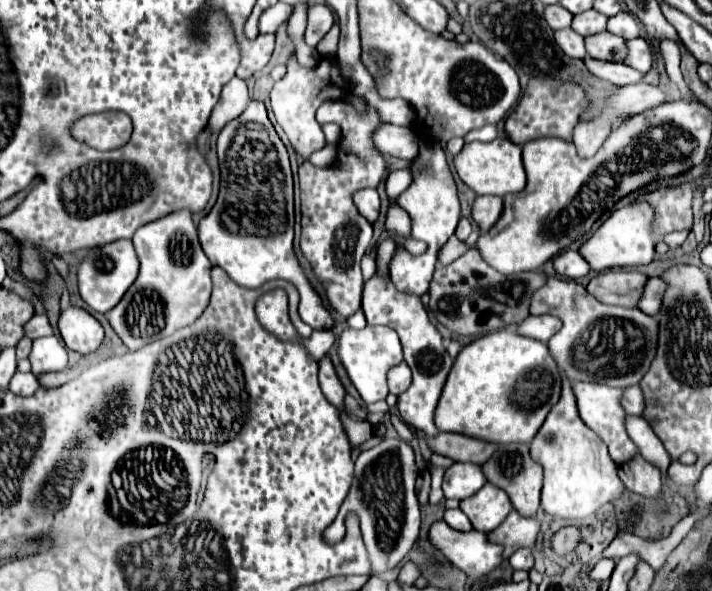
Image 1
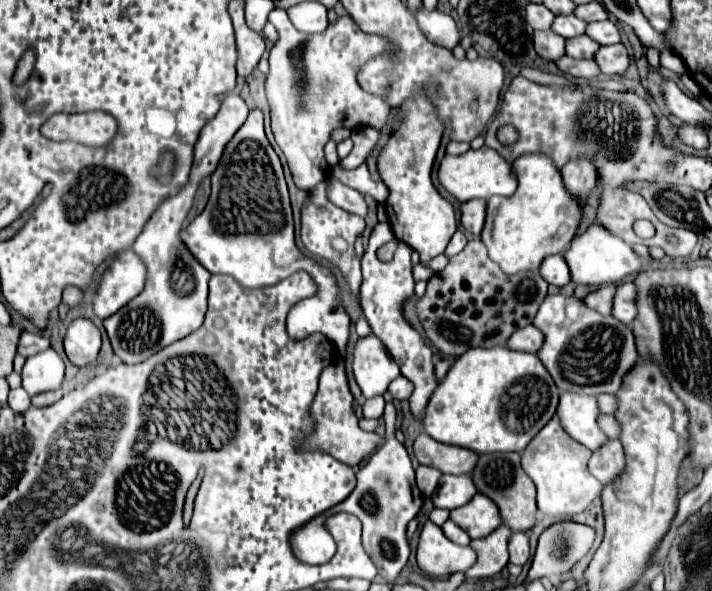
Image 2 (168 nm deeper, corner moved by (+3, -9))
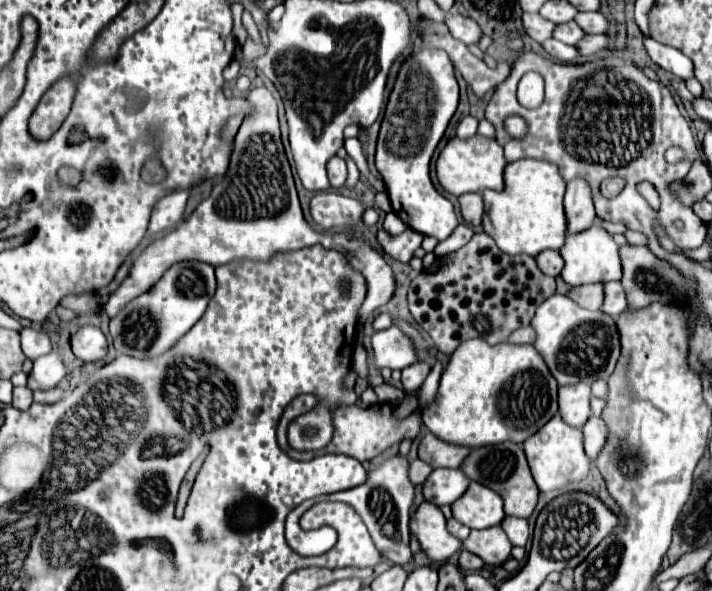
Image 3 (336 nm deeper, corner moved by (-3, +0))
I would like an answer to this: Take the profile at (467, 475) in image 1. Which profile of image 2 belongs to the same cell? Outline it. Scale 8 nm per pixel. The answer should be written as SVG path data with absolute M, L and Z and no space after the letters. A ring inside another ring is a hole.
M444 474L444 476L440 476L438 488L432 494L432 502L436 508L454 510L458 506L468 504L474 494L476 494L476 488L474 488L474 482L470 480L470 476Z

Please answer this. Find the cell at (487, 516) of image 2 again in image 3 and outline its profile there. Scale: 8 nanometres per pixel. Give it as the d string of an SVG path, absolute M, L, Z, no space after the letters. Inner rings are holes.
M470 483L468 491L452 503L454 517L470 529L488 529L504 519L502 499L482 483Z

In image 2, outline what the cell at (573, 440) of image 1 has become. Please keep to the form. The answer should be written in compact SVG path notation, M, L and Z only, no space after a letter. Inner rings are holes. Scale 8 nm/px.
M554 416L540 436L528 444L522 452L522 468L536 484L536 502L538 510L548 516L570 518L572 514L584 512L594 498L600 496L602 484L588 472L588 458L592 452L584 448L580 442L572 440L560 426L558 416Z

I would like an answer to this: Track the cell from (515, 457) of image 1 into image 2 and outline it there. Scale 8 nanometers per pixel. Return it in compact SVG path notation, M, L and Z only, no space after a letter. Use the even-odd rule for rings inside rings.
M506 452L506 454L482 454L478 458L476 468L472 470L472 480L474 486L480 494L488 496L490 500L496 502L500 508L502 522L512 530L530 530L536 522L536 488L534 482L526 476L526 472L520 466L520 454L516 452Z

